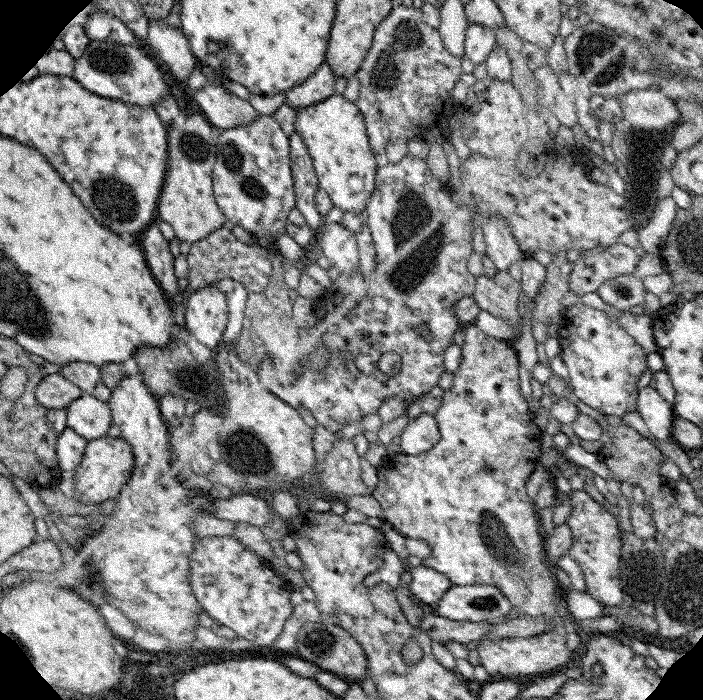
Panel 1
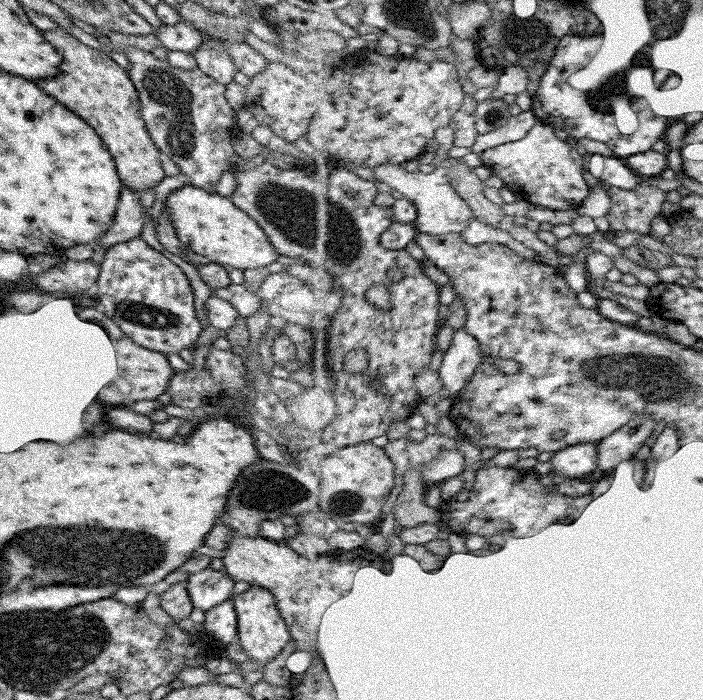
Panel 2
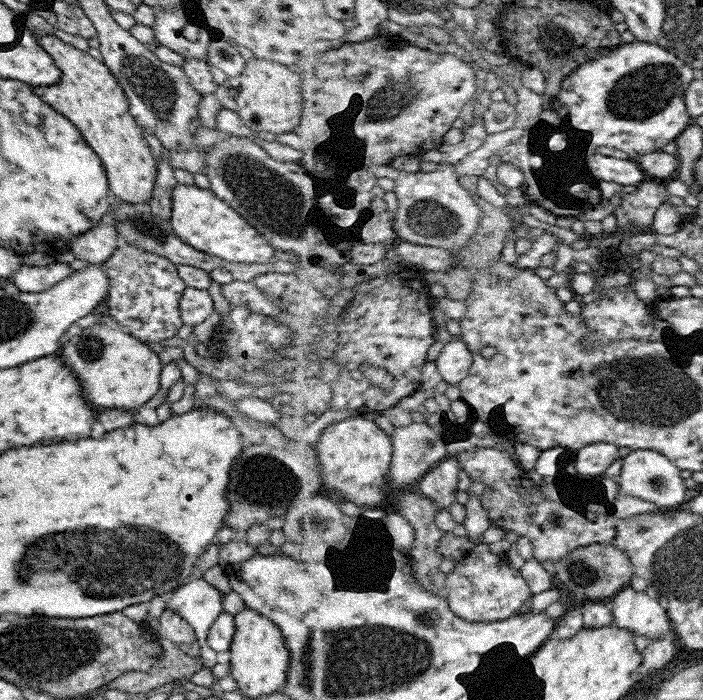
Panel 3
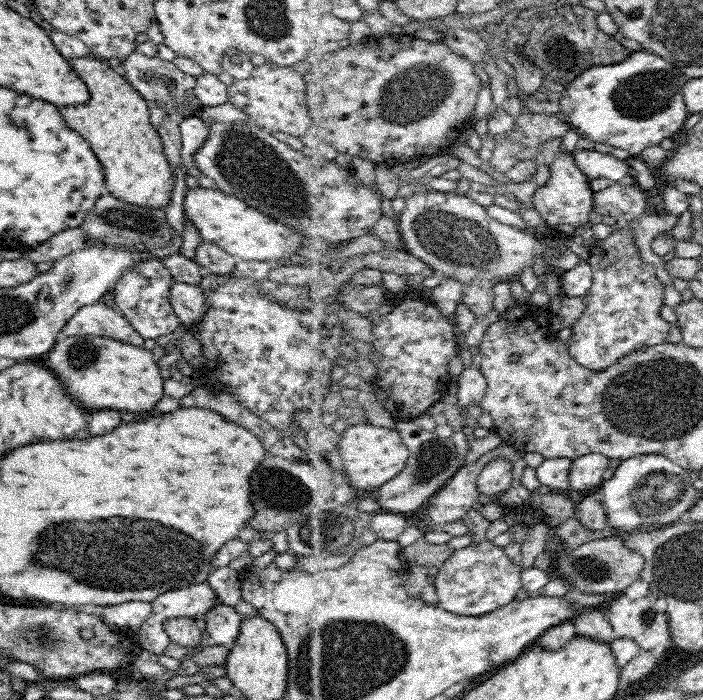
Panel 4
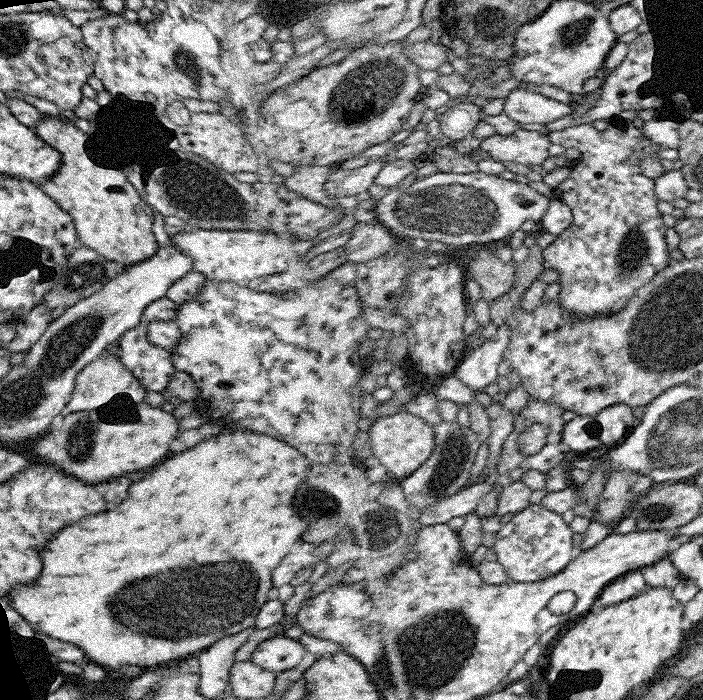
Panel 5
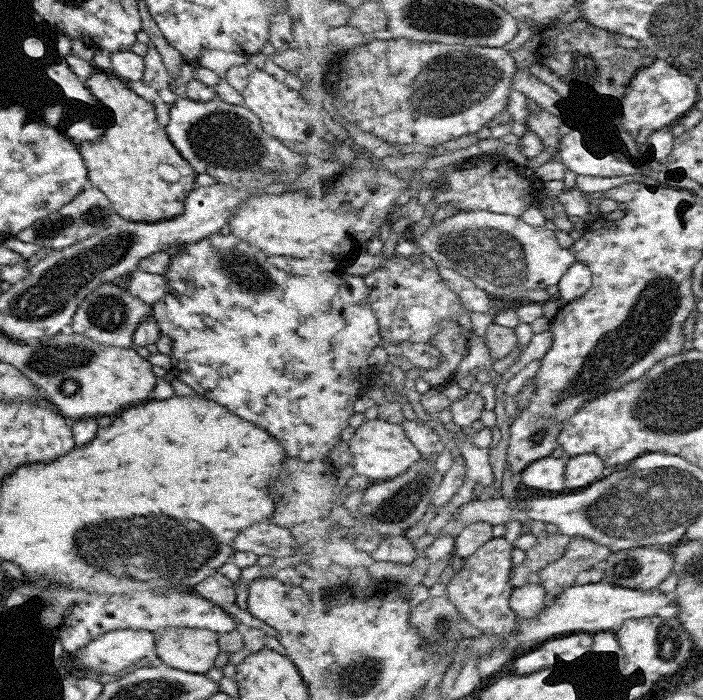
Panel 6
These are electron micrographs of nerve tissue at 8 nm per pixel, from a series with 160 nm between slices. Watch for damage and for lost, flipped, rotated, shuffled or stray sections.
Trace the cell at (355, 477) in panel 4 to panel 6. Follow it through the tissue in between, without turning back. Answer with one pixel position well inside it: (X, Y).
(380, 449)

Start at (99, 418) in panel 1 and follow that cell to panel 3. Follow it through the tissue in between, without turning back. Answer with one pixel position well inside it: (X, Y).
(197, 603)

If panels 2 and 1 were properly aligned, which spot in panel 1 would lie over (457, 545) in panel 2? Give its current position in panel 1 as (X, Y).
(291, 560)

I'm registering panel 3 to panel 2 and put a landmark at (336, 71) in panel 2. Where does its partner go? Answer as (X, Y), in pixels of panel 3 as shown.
(328, 61)

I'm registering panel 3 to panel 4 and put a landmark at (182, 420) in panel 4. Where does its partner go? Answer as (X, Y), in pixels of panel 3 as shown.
(174, 416)

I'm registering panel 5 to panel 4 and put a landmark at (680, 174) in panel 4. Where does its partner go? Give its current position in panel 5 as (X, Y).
(621, 103)

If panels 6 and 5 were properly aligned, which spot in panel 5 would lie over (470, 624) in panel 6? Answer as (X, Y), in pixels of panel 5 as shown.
(534, 585)

